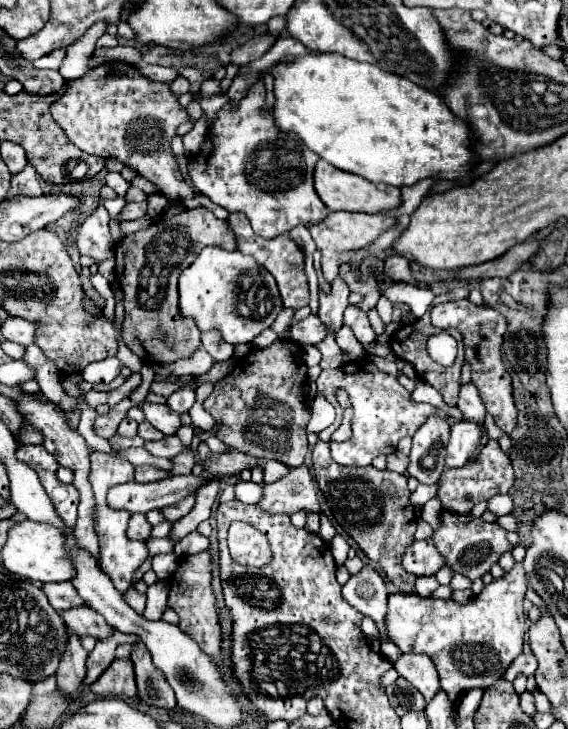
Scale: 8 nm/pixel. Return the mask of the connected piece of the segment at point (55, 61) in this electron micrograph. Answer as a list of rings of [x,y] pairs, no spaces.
[[[60,48],[60,50],[54,50],[54,52],[50,52],[50,54],[46,54],[46,56],[42,56],[42,58],[38,58],[36,62],[34,62],[34,66],[38,66],[38,68],[52,68],[52,70],[58,70],[60,68],[60,62],[62,62],[62,58],[64,58],[64,48]]]

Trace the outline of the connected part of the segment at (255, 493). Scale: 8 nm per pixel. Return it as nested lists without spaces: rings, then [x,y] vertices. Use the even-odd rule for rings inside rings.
[[[238,480],[234,484],[234,494],[236,494],[236,500],[244,502],[244,504],[254,504],[260,500],[260,484],[256,482],[244,482],[244,480]]]

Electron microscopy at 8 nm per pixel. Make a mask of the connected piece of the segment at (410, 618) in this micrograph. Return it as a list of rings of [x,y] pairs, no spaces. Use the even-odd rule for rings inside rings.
[[[514,564],[510,572],[502,578],[492,580],[482,588],[482,592],[470,598],[466,604],[458,604],[454,600],[440,598],[422,598],[418,594],[390,594],[388,596],[388,616],[386,616],[386,634],[402,652],[422,652],[432,658],[440,674],[440,686],[448,694],[452,702],[470,688],[490,688],[500,678],[502,672],[514,662],[514,658],[522,652],[524,644],[524,610],[522,600],[526,592],[526,574],[522,564]]]

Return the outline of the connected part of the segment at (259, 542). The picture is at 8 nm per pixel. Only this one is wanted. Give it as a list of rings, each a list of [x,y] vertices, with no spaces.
[[[244,522],[230,526],[228,548],[232,558],[242,566],[264,566],[272,556],[266,536]]]

